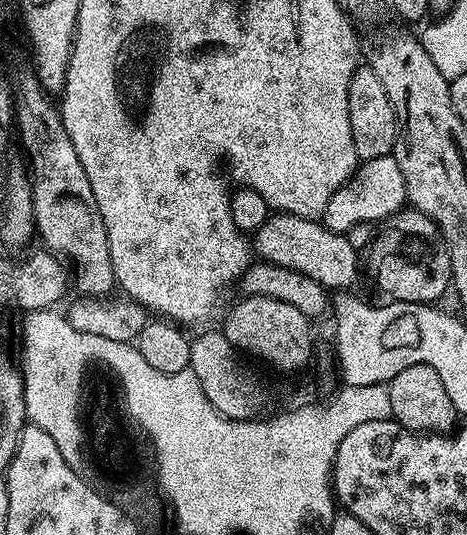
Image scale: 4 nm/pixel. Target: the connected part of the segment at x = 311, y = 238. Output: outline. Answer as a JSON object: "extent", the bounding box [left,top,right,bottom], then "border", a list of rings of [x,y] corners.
{"extent":[251,213,359,292],"border":[[[274,213],[252,235],[251,246],[258,259],[311,276],[311,280],[323,284],[330,292],[349,290],[357,282],[359,251],[351,248],[349,237],[331,232],[320,221]]]}

